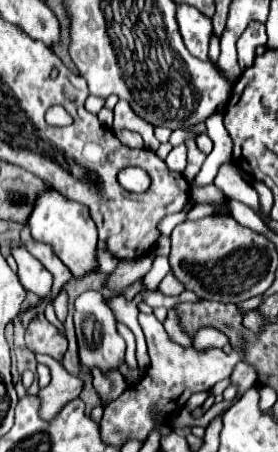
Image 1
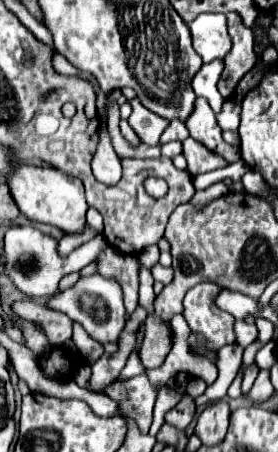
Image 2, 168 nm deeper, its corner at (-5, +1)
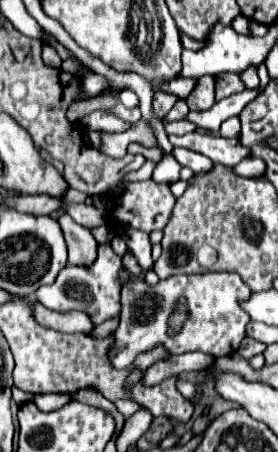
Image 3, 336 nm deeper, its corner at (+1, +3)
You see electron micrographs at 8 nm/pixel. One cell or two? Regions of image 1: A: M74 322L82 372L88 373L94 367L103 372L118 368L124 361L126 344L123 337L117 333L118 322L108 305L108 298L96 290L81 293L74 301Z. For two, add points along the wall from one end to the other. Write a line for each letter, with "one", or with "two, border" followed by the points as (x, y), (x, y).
A: one

